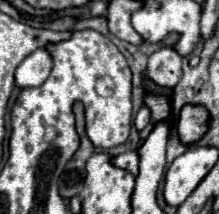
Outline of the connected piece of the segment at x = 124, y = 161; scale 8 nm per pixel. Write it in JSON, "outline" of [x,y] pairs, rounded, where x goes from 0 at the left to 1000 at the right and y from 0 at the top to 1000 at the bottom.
{"outline":[[[594,701],[584,720],[548,720],[521,738],[521,766],[539,785],[566,785],[584,804],[603,804],[612,822],[630,813],[630,701]]]}

